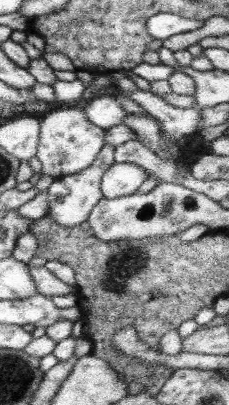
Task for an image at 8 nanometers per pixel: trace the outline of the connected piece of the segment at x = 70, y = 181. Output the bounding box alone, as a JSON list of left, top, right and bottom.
[45,142,115,228]

